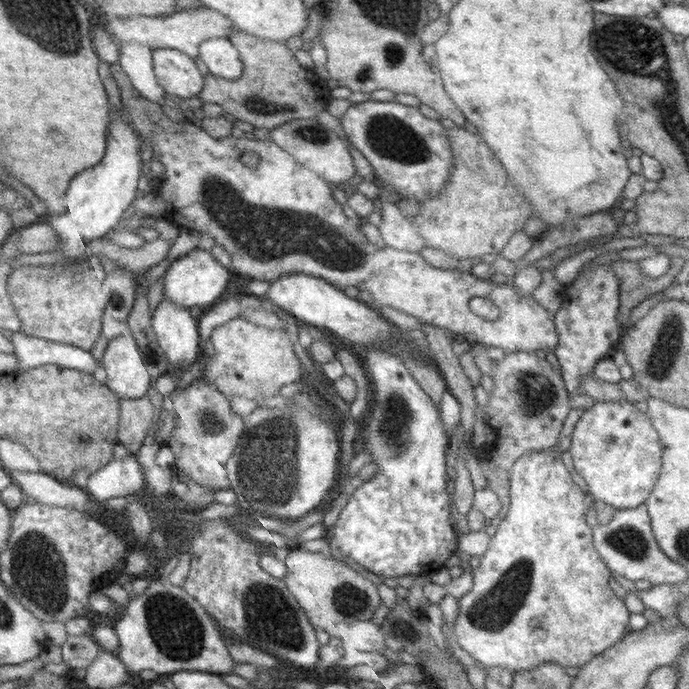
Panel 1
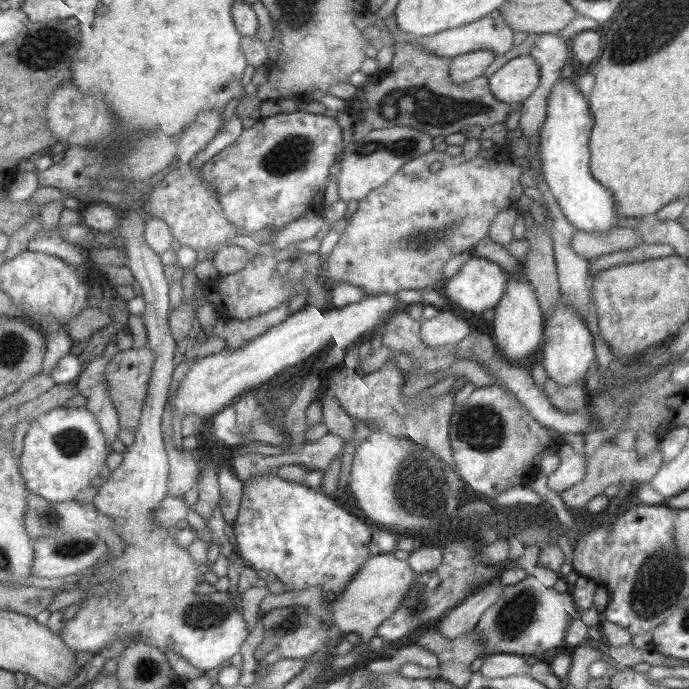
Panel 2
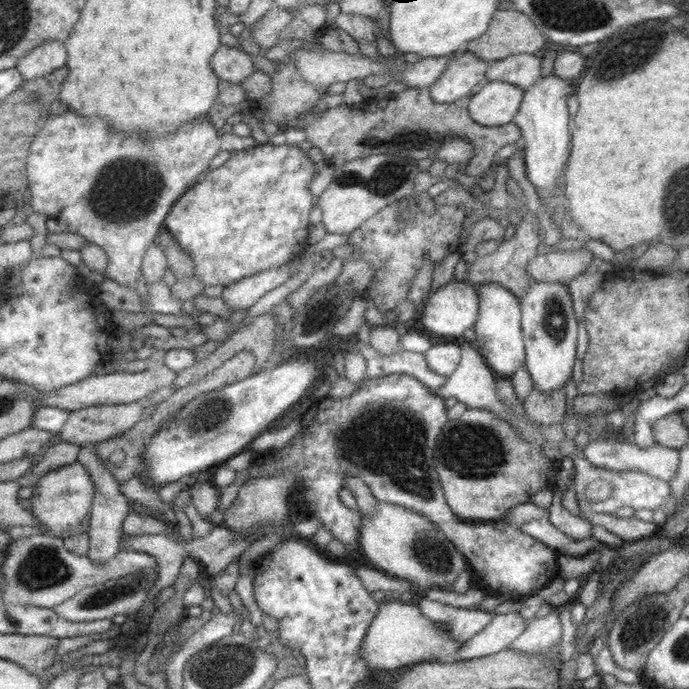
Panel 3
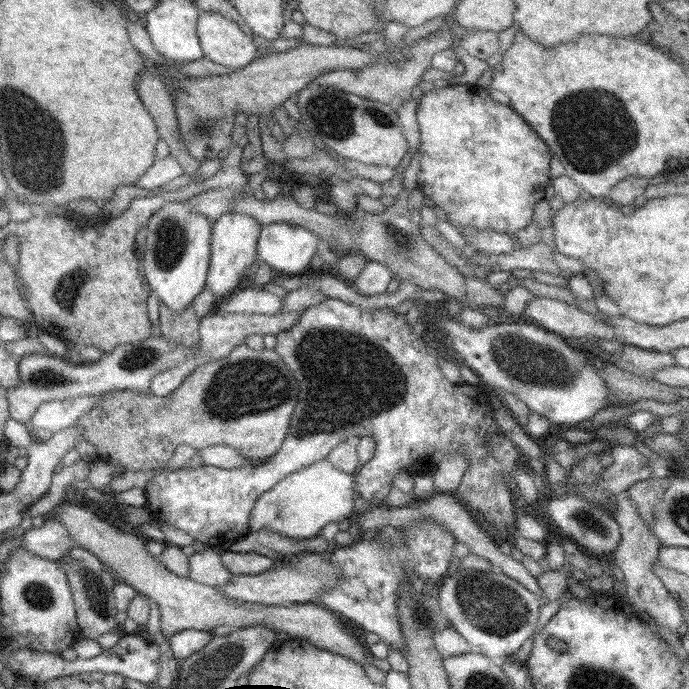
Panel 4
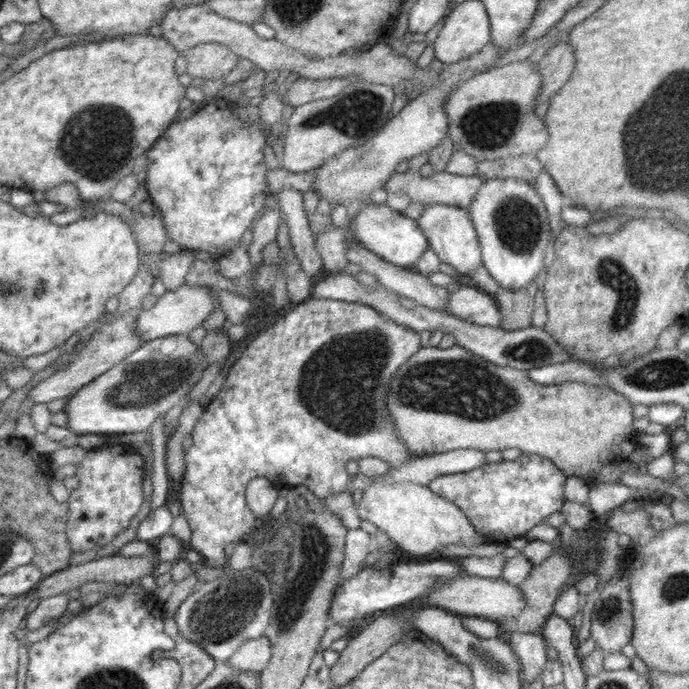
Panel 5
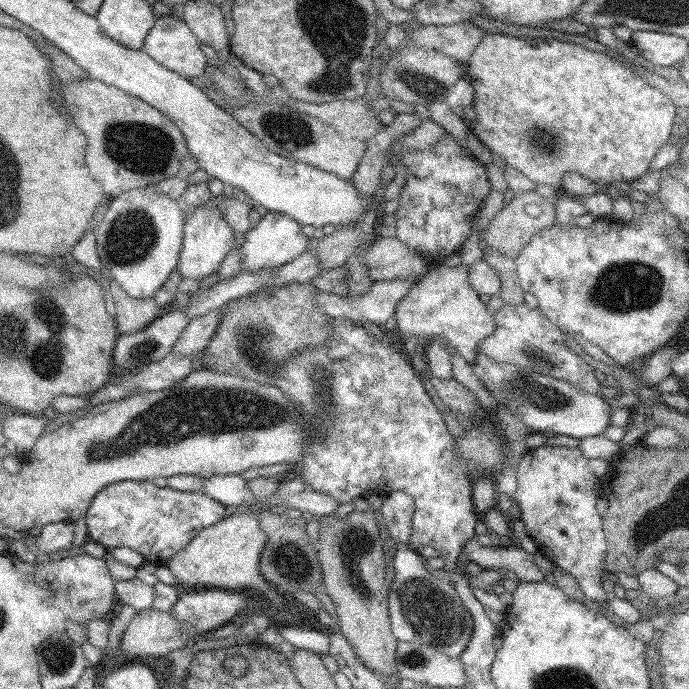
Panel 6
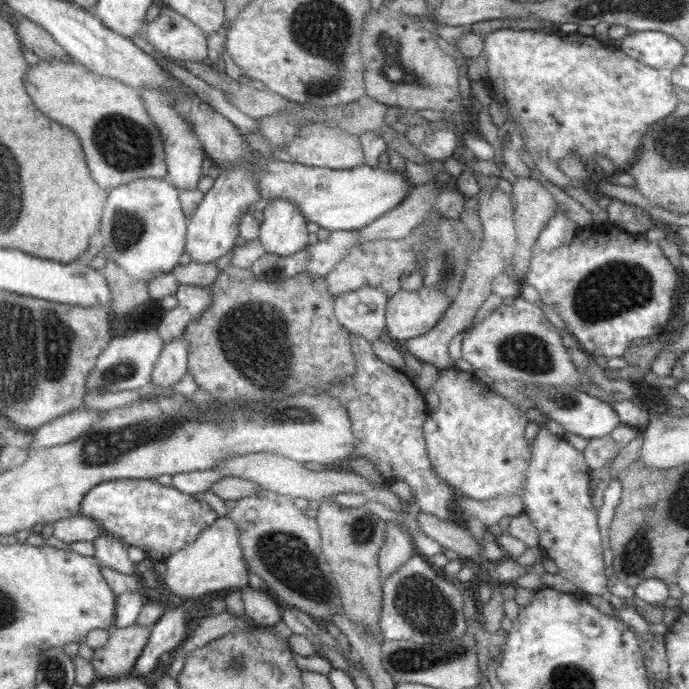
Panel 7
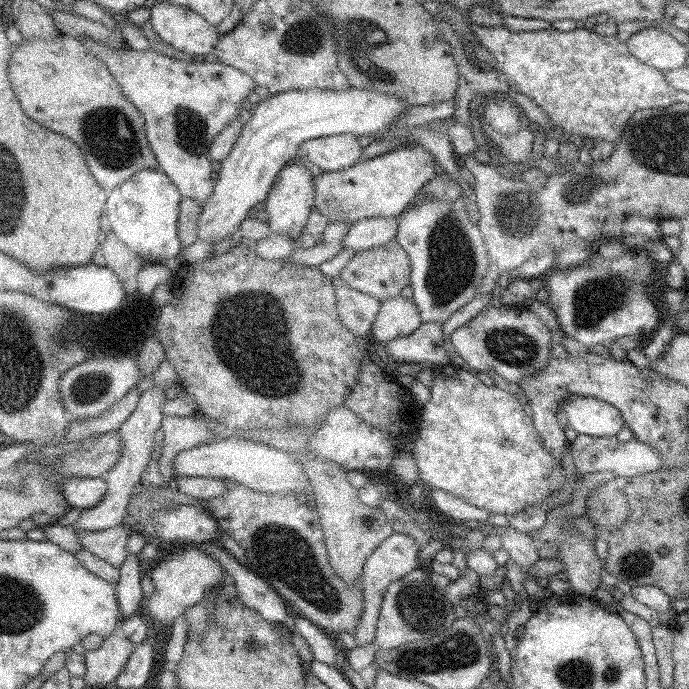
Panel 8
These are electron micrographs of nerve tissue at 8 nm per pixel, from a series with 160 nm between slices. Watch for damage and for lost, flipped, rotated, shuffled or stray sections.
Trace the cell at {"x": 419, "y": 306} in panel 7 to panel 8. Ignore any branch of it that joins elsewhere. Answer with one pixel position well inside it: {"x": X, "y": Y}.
{"x": 397, "y": 318}

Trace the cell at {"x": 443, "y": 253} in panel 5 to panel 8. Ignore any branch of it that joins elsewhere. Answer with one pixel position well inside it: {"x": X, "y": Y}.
{"x": 278, "y": 125}

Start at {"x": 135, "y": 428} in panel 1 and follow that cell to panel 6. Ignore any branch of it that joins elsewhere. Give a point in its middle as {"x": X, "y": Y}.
{"x": 132, "y": 315}

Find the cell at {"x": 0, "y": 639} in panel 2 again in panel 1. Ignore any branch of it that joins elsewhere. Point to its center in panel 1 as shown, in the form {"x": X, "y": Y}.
{"x": 622, "y": 672}

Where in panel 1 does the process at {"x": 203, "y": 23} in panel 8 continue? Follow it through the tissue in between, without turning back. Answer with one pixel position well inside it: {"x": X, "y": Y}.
{"x": 176, "y": 74}

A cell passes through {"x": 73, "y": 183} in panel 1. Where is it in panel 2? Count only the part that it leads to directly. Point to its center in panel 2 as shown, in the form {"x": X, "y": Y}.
{"x": 565, "y": 135}

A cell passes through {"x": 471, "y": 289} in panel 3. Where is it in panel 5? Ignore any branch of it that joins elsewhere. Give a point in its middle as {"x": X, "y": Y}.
{"x": 395, "y": 237}

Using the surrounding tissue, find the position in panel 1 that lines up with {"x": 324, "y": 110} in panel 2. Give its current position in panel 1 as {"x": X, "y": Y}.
{"x": 365, "y": 97}

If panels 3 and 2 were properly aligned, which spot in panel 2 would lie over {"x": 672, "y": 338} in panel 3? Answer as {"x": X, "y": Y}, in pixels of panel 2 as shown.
{"x": 687, "y": 314}

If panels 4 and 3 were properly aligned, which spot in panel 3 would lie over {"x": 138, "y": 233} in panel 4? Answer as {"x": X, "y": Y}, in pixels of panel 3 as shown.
{"x": 585, "y": 291}

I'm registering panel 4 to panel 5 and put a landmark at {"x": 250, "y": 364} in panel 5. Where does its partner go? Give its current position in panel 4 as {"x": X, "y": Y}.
{"x": 448, "y": 355}

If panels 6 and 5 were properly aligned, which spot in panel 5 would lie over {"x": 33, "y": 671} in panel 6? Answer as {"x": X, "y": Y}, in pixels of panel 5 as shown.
{"x": 638, "y": 637}

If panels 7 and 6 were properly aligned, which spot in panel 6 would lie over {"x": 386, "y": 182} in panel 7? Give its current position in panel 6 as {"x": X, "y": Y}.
{"x": 386, "y": 182}

